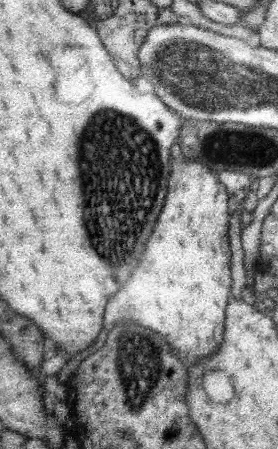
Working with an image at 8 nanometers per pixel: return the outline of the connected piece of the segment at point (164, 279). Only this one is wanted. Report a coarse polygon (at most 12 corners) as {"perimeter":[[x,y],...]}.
{"perimeter":[[174,161],[138,269],[106,305],[184,365],[224,339],[229,196]]}

